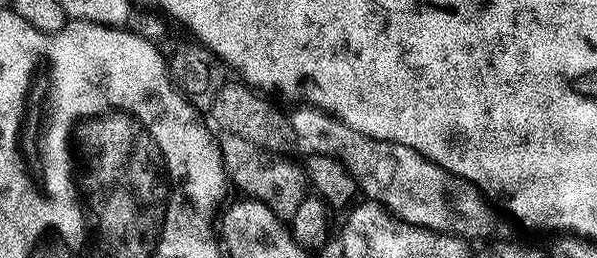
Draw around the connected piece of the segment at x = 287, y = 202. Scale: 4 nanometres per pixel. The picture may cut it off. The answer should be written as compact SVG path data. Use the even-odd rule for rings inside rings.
M221 132L218 137L220 154L228 180L233 186L241 189L241 194L247 195L251 200L266 203L274 215L281 219L291 219L294 211L302 204L302 199L309 196L310 186L308 174L291 161L291 156L271 153L269 149L250 143L250 139L242 139L242 135Z

